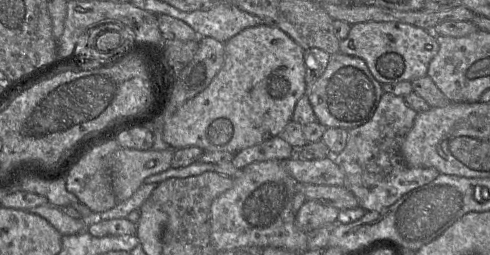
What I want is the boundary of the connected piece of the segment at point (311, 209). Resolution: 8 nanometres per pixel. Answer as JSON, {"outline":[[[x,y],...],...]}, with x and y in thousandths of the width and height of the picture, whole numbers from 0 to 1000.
{"outline":[[[643,784],[618,796],[608,831],[602,835],[604,886],[624,910],[688,875],[692,820]]]}

